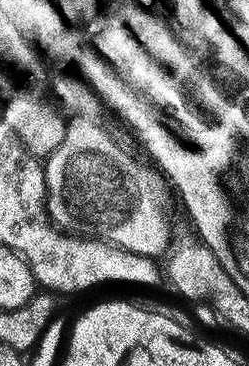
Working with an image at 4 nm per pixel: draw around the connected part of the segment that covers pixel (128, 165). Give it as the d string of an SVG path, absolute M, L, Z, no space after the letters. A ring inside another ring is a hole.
M74 116L67 123L66 133L64 134L64 142L60 142L60 146L56 146L56 150L51 156L45 157L44 171L46 174L46 214L51 224L59 230L65 230L70 234L85 234L90 238L107 240L110 244L120 246L124 250L128 250L132 254L140 254L151 258L158 258L165 253L170 247L172 239L172 231L170 232L170 220L166 217L166 192L168 193L168 184L165 179L153 167L141 164L136 157L130 152L125 152L104 129L98 125L97 119L89 116Z

